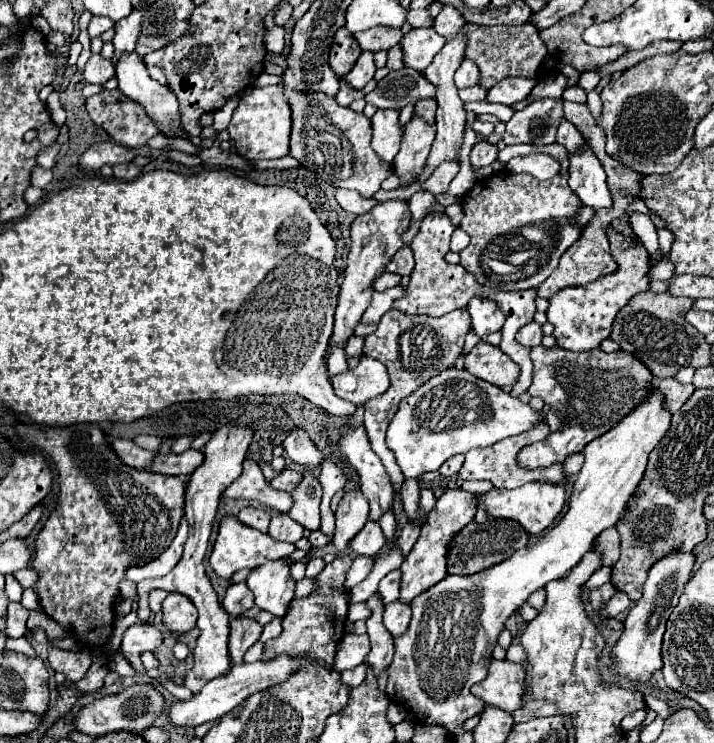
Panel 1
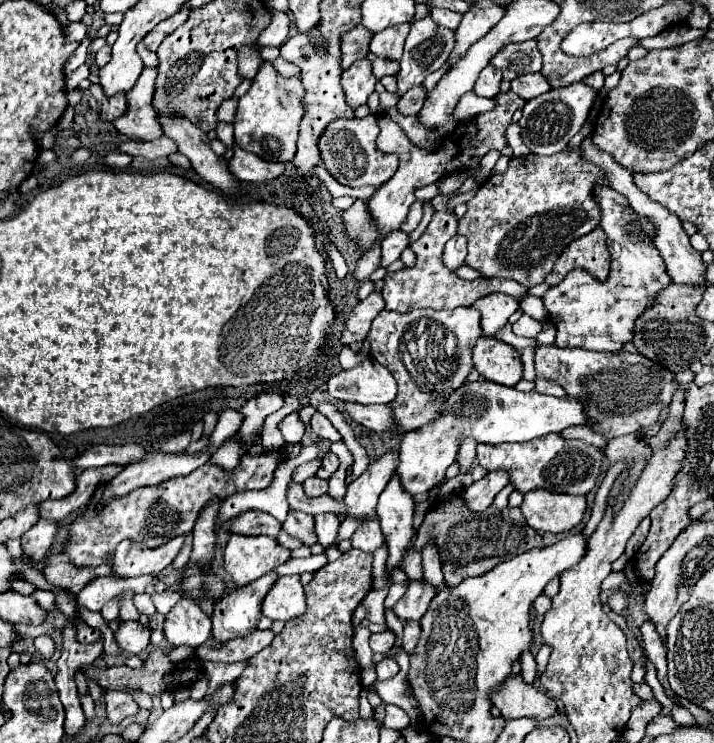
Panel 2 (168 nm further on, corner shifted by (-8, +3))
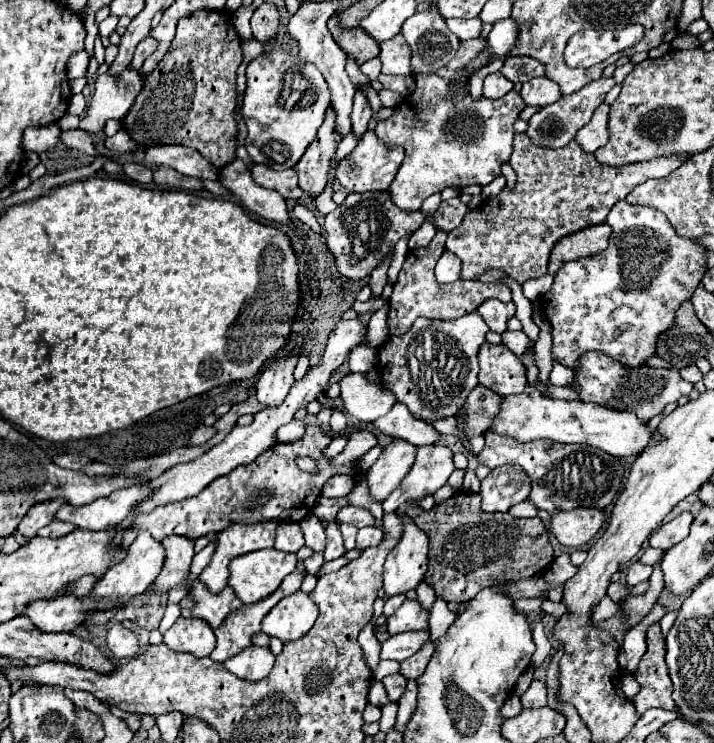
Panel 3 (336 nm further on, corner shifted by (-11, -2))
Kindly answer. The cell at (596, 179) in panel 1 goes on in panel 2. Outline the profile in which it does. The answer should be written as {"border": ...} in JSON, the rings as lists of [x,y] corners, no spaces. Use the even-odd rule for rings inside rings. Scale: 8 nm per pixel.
{"border":[[[597,185],[595,199],[601,209],[601,227],[611,251],[611,271],[605,281],[597,281],[587,271],[573,269],[559,283],[549,287],[543,303],[557,329],[557,347],[581,347],[589,351],[619,351],[633,339],[633,321],[649,307],[657,291],[671,283],[665,263],[653,243],[655,227],[629,207],[627,199],[607,185]]]}

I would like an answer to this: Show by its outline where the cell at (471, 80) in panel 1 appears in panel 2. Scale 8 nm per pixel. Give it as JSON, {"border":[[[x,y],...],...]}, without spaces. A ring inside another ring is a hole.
{"border":[[[487,65],[477,77],[473,93],[481,97],[495,97],[499,93],[499,83],[501,83],[501,73],[493,65]]]}

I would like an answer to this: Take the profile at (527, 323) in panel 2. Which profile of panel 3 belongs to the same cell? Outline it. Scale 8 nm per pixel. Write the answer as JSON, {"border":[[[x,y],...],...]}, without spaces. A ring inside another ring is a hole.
{"border":[[[506,330],[502,334],[502,344],[512,350],[516,356],[522,356],[524,350],[526,350],[526,344],[528,344],[528,336],[520,330],[520,332],[512,332],[512,330]]]}

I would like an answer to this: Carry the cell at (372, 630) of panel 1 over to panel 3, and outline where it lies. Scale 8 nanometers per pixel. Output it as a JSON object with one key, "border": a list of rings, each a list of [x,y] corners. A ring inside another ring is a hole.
{"border":[[[402,674],[386,676],[386,678],[382,680],[382,684],[384,684],[384,688],[386,688],[386,694],[388,694],[388,700],[390,700],[390,702],[398,702],[400,696],[404,694],[404,690],[406,690],[406,680],[404,680]]]}

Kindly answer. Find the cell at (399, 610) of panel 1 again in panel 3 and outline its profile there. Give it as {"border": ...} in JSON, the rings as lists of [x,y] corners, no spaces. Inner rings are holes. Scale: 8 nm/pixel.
{"border":[[[432,642],[424,644],[420,648],[420,652],[416,652],[414,656],[410,656],[408,660],[400,662],[400,674],[404,678],[408,678],[408,680],[416,680],[420,674],[424,674],[426,666],[428,666],[428,662],[432,658],[432,654],[434,654],[434,644]]]}

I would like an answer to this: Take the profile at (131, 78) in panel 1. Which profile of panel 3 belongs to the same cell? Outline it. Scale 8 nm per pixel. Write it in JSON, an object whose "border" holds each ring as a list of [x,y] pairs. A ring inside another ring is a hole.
{"border":[[[236,158],[234,162],[230,162],[230,166],[226,166],[226,170],[220,170],[220,176],[222,176],[222,184],[234,196],[238,196],[240,202],[250,212],[254,212],[270,222],[294,226],[290,216],[288,216],[284,198],[276,190],[266,190],[266,188],[258,186],[252,180],[252,174],[242,160]]]}

